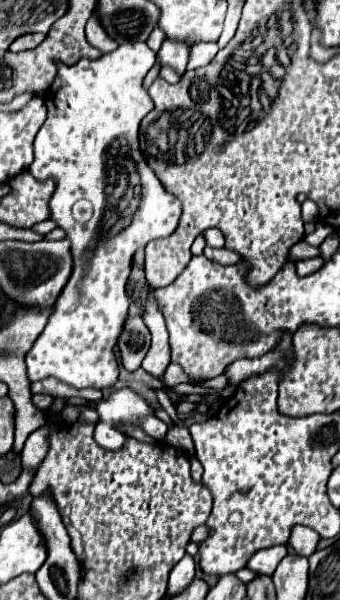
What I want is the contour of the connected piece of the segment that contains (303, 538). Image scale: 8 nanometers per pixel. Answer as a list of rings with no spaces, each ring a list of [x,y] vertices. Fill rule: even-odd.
[[[294,526],[292,528],[290,546],[294,548],[296,554],[302,554],[306,558],[312,556],[314,548],[318,546],[318,540],[320,540],[320,536],[312,528],[306,528],[306,526]]]

